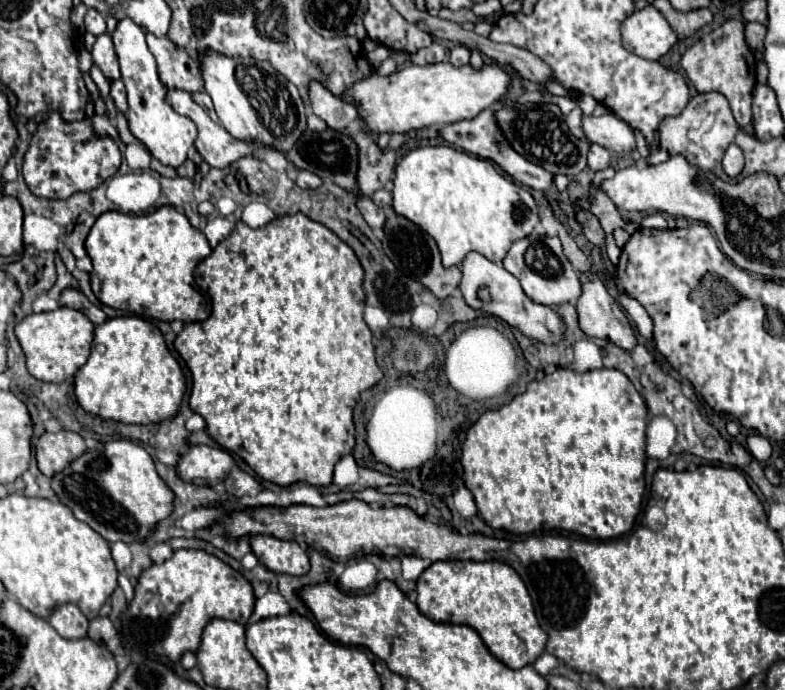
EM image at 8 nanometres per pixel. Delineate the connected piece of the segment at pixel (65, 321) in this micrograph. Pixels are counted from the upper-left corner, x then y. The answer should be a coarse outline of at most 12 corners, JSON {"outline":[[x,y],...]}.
{"outline":[[73,308],[29,314],[15,326],[29,372],[73,380],[93,342]]}

